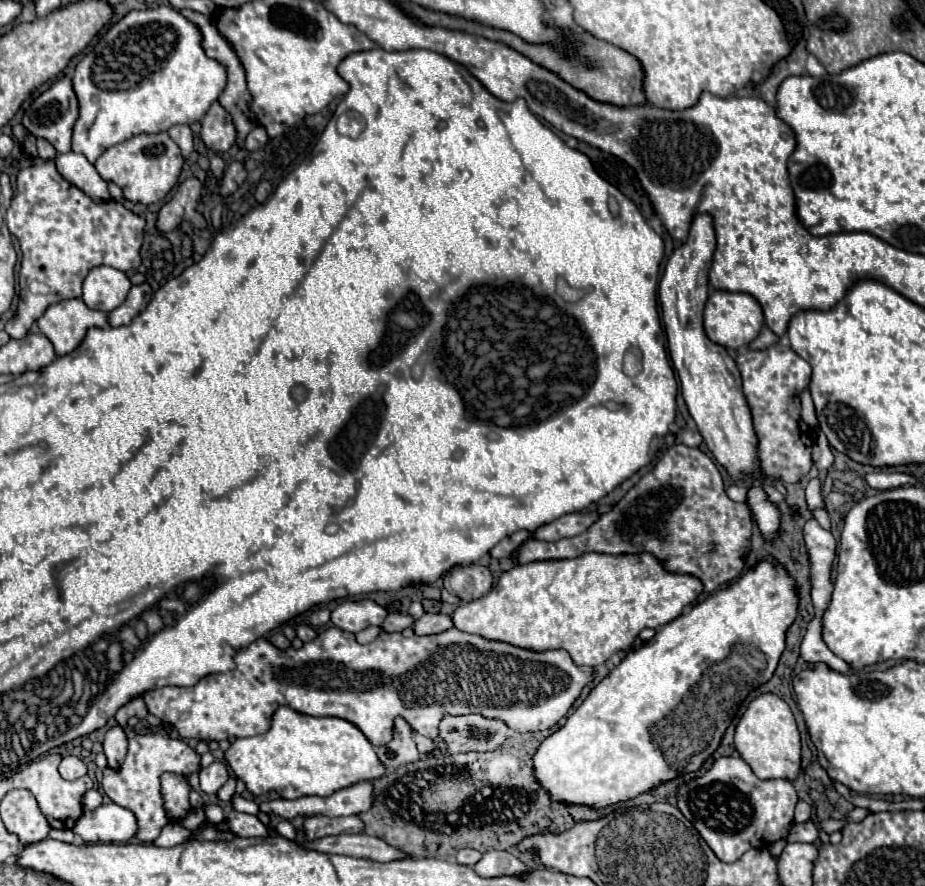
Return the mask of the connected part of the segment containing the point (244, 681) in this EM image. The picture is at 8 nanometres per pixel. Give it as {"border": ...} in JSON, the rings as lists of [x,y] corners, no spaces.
{"border":[[[328,627],[324,629],[322,633],[318,633],[316,639],[304,643],[300,649],[278,649],[274,647],[268,639],[260,637],[258,641],[250,643],[246,649],[238,651],[236,653],[236,669],[230,671],[230,673],[218,673],[218,675],[208,675],[204,677],[202,681],[198,681],[194,687],[160,687],[160,689],[152,689],[152,691],[146,691],[142,695],[142,699],[146,701],[146,707],[152,715],[156,715],[158,719],[164,719],[168,723],[172,723],[178,733],[184,737],[184,739],[204,739],[204,741],[222,741],[222,739],[228,739],[228,737],[252,737],[252,735],[260,735],[260,733],[266,733],[270,729],[270,723],[272,723],[272,715],[278,707],[290,707],[298,713],[304,713],[304,715],[314,715],[314,717],[342,717],[354,725],[358,725],[366,737],[372,741],[374,747],[380,747],[384,745],[386,741],[392,739],[392,723],[394,723],[394,717],[396,715],[402,715],[412,729],[416,729],[420,735],[428,737],[428,739],[434,739],[438,741],[438,721],[444,717],[444,715],[462,715],[462,713],[482,713],[484,717],[502,717],[502,721],[506,721],[506,725],[510,725],[512,729],[524,733],[524,731],[542,731],[542,729],[548,729],[552,725],[556,725],[566,713],[568,709],[572,707],[572,703],[576,701],[576,697],[580,695],[582,687],[590,681],[590,673],[584,673],[580,671],[580,667],[576,667],[572,661],[570,661],[570,655],[568,653],[562,653],[560,651],[554,651],[554,653],[530,653],[526,649],[518,649],[514,645],[506,645],[506,643],[500,643],[500,641],[486,641],[482,639],[480,635],[470,635],[470,633],[462,633],[458,629],[448,629],[444,633],[438,633],[438,635],[428,635],[428,637],[418,637],[418,635],[412,635],[412,637],[402,637],[402,633],[380,633],[372,643],[368,645],[358,645],[354,635],[352,633],[346,633],[338,627]]]}

